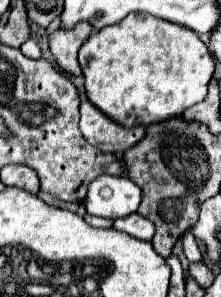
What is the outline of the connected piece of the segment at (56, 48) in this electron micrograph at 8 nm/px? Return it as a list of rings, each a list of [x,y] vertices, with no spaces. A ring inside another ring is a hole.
[[[78,23],[72,29],[62,29],[58,27],[48,35],[50,41],[50,51],[56,57],[58,65],[70,73],[70,75],[82,75],[82,69],[78,65],[78,49],[82,43],[90,37],[92,25],[90,23]]]

